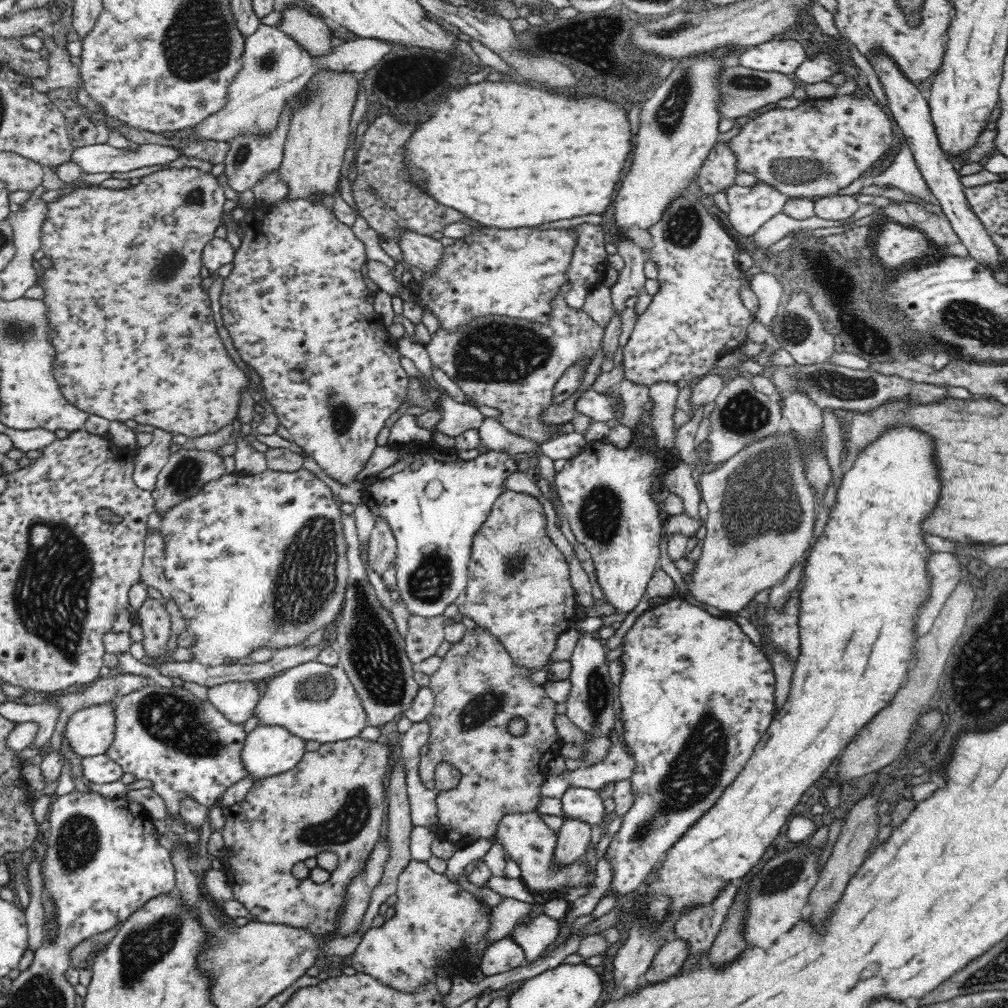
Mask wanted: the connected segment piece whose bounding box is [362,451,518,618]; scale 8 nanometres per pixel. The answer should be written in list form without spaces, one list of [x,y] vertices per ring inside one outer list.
[[[486,451],[486,454],[478,455],[477,458],[467,461],[458,461],[457,463],[440,463],[436,462],[434,458],[428,458],[428,455],[416,452],[414,455],[410,455],[400,462],[397,462],[394,466],[383,470],[382,472],[372,474],[366,480],[362,481],[363,490],[365,491],[365,504],[372,511],[375,518],[380,518],[380,516],[388,522],[391,526],[392,532],[394,533],[397,550],[396,550],[396,584],[397,590],[400,592],[401,600],[406,605],[408,612],[412,615],[432,618],[436,615],[442,615],[447,606],[454,603],[455,600],[462,594],[463,590],[466,588],[468,582],[468,569],[470,566],[471,558],[471,548],[472,548],[472,536],[476,534],[476,530],[480,528],[482,522],[490,514],[492,510],[492,504],[496,498],[499,498],[500,494],[507,492],[505,482],[506,478],[518,470],[518,465],[512,461],[511,455],[502,451]]]

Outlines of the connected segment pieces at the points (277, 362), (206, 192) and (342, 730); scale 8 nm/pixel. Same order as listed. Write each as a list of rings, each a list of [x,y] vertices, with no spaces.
[[[282,199],[274,205],[258,203],[255,209],[249,209],[247,215],[239,221],[239,227],[244,230],[241,248],[233,258],[234,268],[231,274],[223,280],[221,290],[221,315],[232,337],[234,347],[238,351],[239,359],[250,365],[262,378],[262,386],[269,404],[272,405],[278,421],[290,432],[291,442],[300,445],[303,450],[315,458],[317,464],[325,470],[326,475],[343,486],[358,481],[360,474],[368,460],[371,459],[377,447],[376,438],[385,422],[404,403],[409,388],[409,376],[400,364],[397,341],[383,326],[383,321],[375,314],[373,302],[374,293],[368,291],[362,276],[362,266],[366,264],[364,244],[356,238],[352,229],[339,222],[333,211],[324,207],[322,203],[312,203],[304,199],[286,201]]]
[[[190,167],[162,169],[134,181],[131,186],[123,189],[100,185],[76,187],[55,200],[46,202],[46,214],[40,222],[40,249],[43,250],[44,256],[49,258],[50,266],[43,269],[40,286],[44,290],[42,301],[46,305],[46,319],[50,329],[48,343],[55,351],[55,360],[52,362],[53,376],[60,393],[68,403],[89,416],[106,418],[110,422],[124,423],[134,420],[138,425],[154,426],[173,435],[184,434],[189,441],[224,430],[226,426],[233,424],[238,416],[241,393],[252,393],[255,388],[249,386],[247,374],[240,369],[224,346],[214,322],[208,291],[202,287],[203,278],[200,276],[203,248],[214,238],[214,232],[220,225],[225,200],[224,189],[216,177]]]
[[[308,660],[272,677],[264,688],[252,712],[257,726],[284,727],[303,741],[316,740],[324,744],[357,737],[368,724],[361,698],[340,665]]]

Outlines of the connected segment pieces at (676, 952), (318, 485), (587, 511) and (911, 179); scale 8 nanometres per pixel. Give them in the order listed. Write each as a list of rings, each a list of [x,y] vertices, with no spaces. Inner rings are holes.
[[[671,937],[659,948],[650,969],[645,972],[648,984],[653,985],[674,977],[688,958],[688,943]]]
[[[302,467],[296,472],[280,472],[265,470],[260,474],[248,476],[235,472],[224,473],[221,478],[208,482],[200,491],[184,500],[179,500],[174,506],[169,506],[160,515],[162,522],[160,535],[164,537],[164,552],[162,552],[162,573],[168,581],[172,600],[180,608],[186,621],[186,631],[193,636],[189,647],[190,663],[198,663],[208,667],[233,665],[238,660],[248,658],[256,649],[281,649],[298,646],[316,631],[326,630],[338,613],[343,609],[345,592],[349,579],[349,565],[347,559],[347,542],[343,533],[341,512],[334,501],[333,492],[321,479],[310,470]]]
[[[635,438],[624,449],[614,447],[609,441],[594,441],[582,449],[580,454],[567,460],[562,470],[555,474],[558,496],[570,528],[577,542],[581,542],[592,557],[598,584],[605,594],[603,602],[614,607],[612,613],[626,617],[638,606],[659,565],[660,532],[664,515],[658,512],[650,494],[657,483],[663,482],[662,476],[674,463],[673,455],[658,449],[654,438]]]
[[[906,143],[901,144],[892,163],[880,174],[859,176],[852,184],[840,188],[836,194],[832,195],[851,196],[854,193],[859,193],[860,188],[864,186],[880,186],[880,184],[889,184],[904,192],[909,192],[916,198],[922,198],[922,200],[925,198],[926,202],[932,202],[932,198],[928,196],[927,182]]]

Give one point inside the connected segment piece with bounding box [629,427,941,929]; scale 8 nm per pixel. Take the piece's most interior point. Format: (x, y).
(864, 578)

